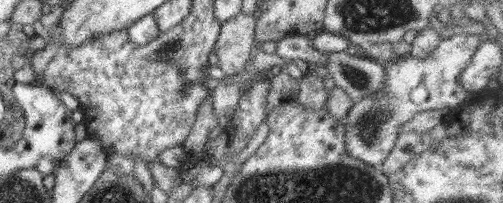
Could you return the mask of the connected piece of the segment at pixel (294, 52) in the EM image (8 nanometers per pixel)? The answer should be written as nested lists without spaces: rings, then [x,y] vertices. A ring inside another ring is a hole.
[[[294,35],[285,36],[276,43],[276,53],[281,59],[286,62],[294,60],[303,60],[318,64],[327,64],[329,57],[324,53],[316,51],[312,47],[312,35]]]

